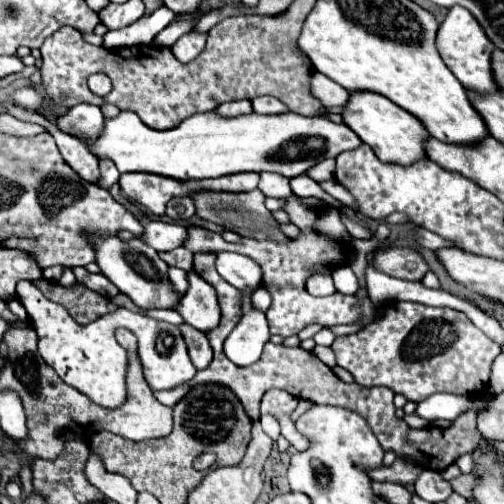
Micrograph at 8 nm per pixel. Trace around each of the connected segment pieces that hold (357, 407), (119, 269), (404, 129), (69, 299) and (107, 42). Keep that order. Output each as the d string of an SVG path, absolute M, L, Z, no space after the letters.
M198 253L194 255L194 271L204 279L208 281L214 289L216 289L216 295L218 295L218 303L220 303L220 311L222 311L222 319L218 323L218 327L214 327L212 331L208 331L208 339L210 339L210 345L214 349L214 361L204 369L204 371L198 371L196 377L184 385L180 385L178 389L170 389L170 391L154 391L154 397L172 407L174 403L178 403L182 397L186 397L186 393L190 389L194 389L194 385L208 385L208 383L218 383L218 385L226 385L238 399L240 403L244 405L246 409L246 415L254 421L260 419L260 402L262 395L268 391L268 389L274 389L274 387L280 387L280 389L288 389L294 397L302 397L302 399L310 399L314 403L320 403L320 405L338 405L338 407L344 407L344 409L350 409L358 415L362 415L370 429L374 431L374 435L380 439L380 445L382 449L394 449L398 455L406 455L406 457L412 457L416 463L424 465L426 469L434 469L434 471L442 471L446 469L448 465L452 465L460 455L468 453L474 449L474 445L478 445L478 439L482 439L482 435L478 433L476 435L476 417L474 413L464 413L460 415L452 427L448 429L438 429L438 427L426 427L426 429L410 429L402 419L396 419L394 415L394 391L392 389L386 389L386 387L372 387L372 389L366 389L358 383L344 383L340 381L332 369L328 365L324 365L312 351L306 351L302 347L286 347L286 345L274 345L274 343L266 343L264 345L264 353L262 357L254 363L254 365L248 365L248 367L238 367L234 365L222 345L226 341L226 337L230 335L230 331L238 325L238 313L242 313L242 291L232 287L230 283L226 283L216 267L216 253Z
M94 237L92 239L96 251L96 263L100 271L124 293L128 295L136 307L140 309L174 309L180 303L180 295L174 291L168 279L168 265L158 257L154 249L150 249L138 237L130 241L120 241L118 237Z
M372 91L350 93L350 101L342 113L344 123L354 129L354 133L362 139L362 143L370 145L382 163L396 163L396 165L412 165L426 159L424 141L428 141L430 133L422 121L418 121L412 113L404 113L402 107L394 105L390 99L382 95L374 95Z
M38 279L34 285L54 303L60 303L80 325L98 319L104 313L116 309L116 305L96 291L90 291L86 285L76 283L72 287L62 287L48 279Z
M160 7L158 11L154 11L154 15L140 17L136 23L124 29L108 31L104 35L104 47L118 49L118 47L130 47L130 45L148 45L152 43L154 35L158 35L174 19L178 19L178 13L170 13L166 7Z

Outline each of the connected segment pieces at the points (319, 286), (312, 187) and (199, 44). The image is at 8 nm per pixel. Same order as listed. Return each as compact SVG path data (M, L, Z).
M314 274L306 282L306 290L315 297L324 297L336 292L331 276L323 274Z
M306 175L290 179L290 185L292 185L294 195L298 195L298 197L318 197L318 199L324 199L330 207L336 207L338 210L342 207L342 203L338 203L334 197L330 197L314 179L310 179Z
M186 33L182 35L174 45L172 45L172 53L176 55L178 61L182 63L190 63L194 61L206 47L206 35L198 35L198 33Z

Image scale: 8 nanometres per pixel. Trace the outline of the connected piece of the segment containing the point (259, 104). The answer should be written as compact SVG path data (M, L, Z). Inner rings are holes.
M258 97L258 99L252 99L252 107L254 107L254 113L258 113L258 115L276 115L276 113L286 113L288 111L274 97Z

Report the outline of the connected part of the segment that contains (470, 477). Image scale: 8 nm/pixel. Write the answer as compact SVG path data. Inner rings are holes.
M470 471L468 475L460 475L458 479L452 479L450 483L452 483L452 489L454 489L456 493L460 493L462 497L470 497L476 481L478 481L476 471Z

